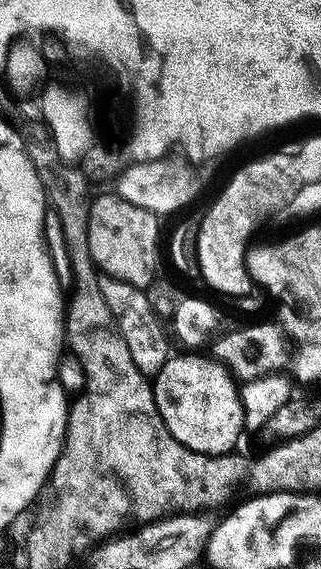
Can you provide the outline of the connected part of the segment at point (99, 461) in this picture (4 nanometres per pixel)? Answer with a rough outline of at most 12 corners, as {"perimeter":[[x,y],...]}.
{"perimeter":[[32,163],[66,237],[66,347],[85,371],[58,477],[88,533],[208,513],[237,453],[166,429],[102,297],[85,172]]}

